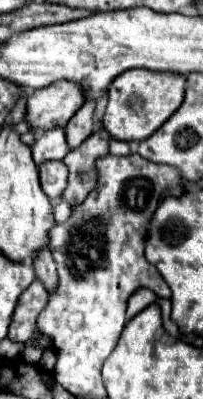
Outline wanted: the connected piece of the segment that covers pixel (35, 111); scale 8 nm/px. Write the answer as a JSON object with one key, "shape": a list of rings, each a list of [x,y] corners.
{"shape":[[[57,82],[45,90],[37,90],[27,100],[25,122],[31,132],[47,132],[51,128],[63,128],[69,118],[83,104],[83,94],[73,82]]]}

